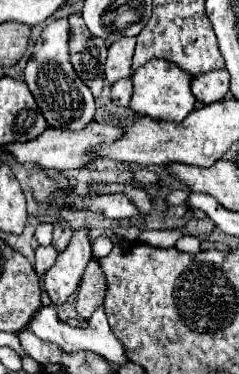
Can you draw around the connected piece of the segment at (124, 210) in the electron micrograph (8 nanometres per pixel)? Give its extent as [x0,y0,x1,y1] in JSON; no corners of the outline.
[66,195,138,219]

